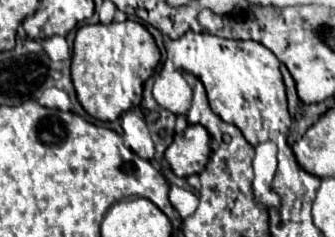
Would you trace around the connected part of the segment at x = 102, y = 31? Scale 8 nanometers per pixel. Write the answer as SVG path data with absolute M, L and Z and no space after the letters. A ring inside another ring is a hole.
M133 20L81 26L73 40L71 80L77 100L97 120L117 120L125 110L141 104L143 84L159 64L159 48L149 30Z

